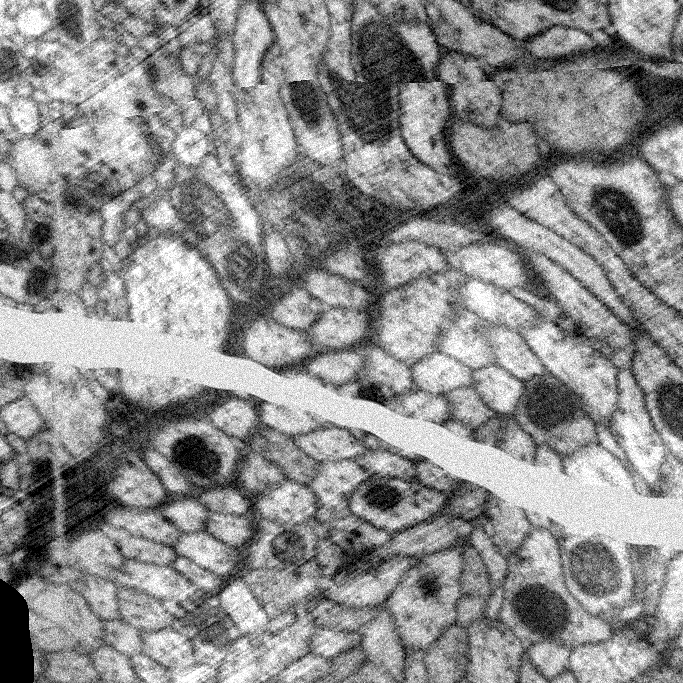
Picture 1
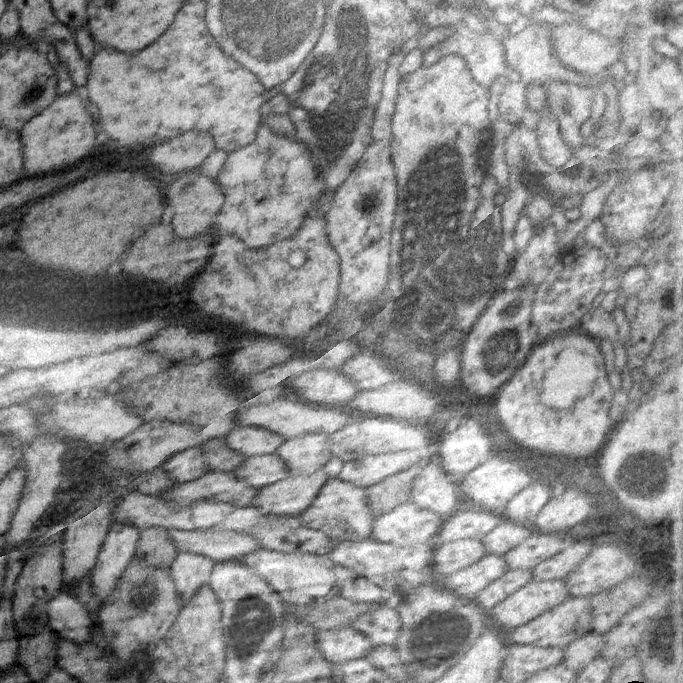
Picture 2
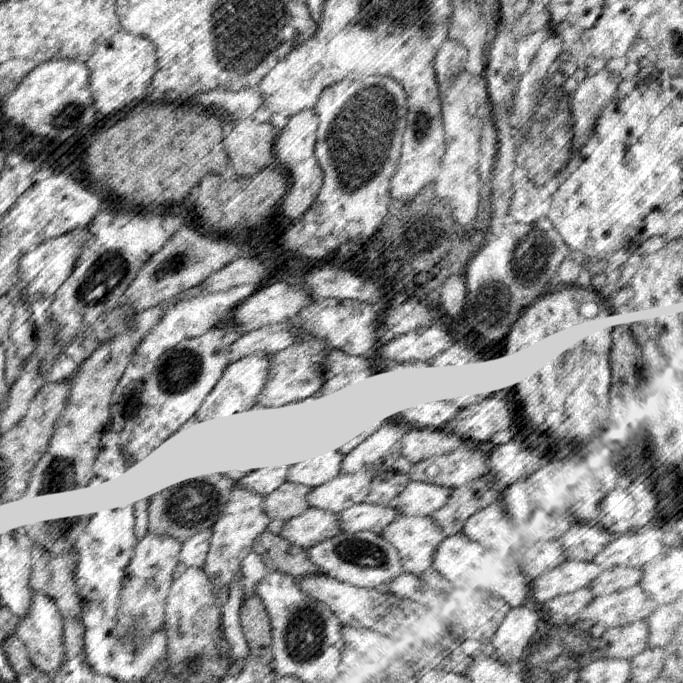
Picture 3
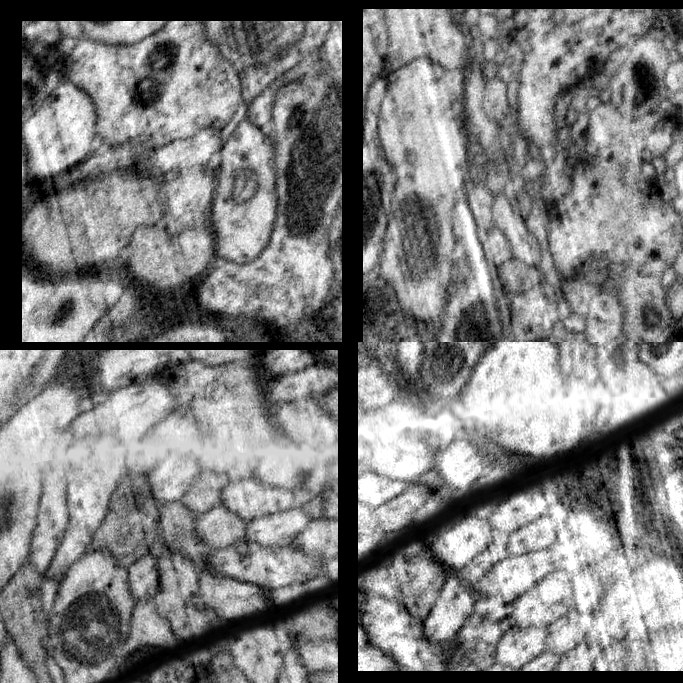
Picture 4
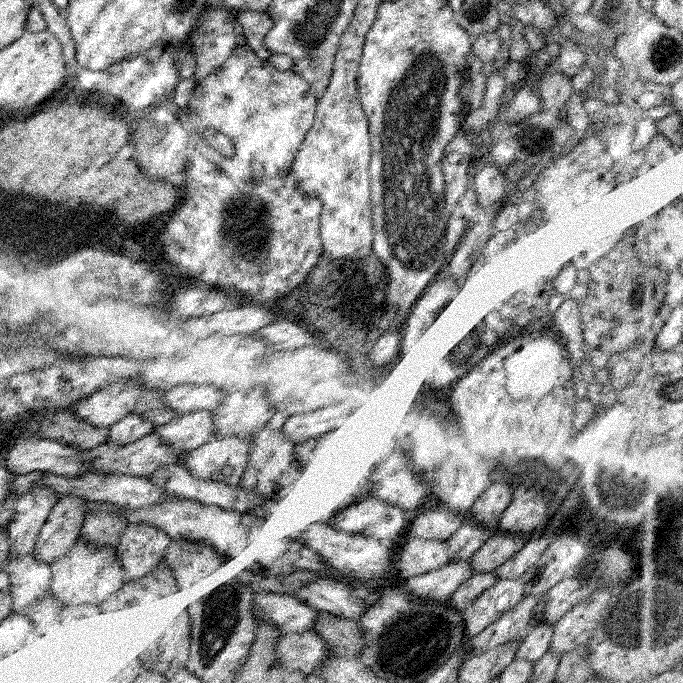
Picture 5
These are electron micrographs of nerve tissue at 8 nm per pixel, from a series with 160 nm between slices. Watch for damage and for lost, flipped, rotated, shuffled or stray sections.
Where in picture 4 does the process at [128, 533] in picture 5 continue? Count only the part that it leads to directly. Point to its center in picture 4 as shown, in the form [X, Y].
[144, 577]

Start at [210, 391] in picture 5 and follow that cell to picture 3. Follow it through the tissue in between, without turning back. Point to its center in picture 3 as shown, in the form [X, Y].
[316, 469]

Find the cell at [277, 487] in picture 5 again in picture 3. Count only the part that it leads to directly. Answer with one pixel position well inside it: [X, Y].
[416, 538]

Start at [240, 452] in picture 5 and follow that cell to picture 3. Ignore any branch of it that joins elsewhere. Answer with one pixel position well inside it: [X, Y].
[360, 518]

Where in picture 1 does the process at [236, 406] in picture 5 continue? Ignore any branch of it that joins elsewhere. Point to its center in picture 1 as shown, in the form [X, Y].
[390, 379]

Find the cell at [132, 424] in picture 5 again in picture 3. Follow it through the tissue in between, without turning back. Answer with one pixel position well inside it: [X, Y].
[264, 481]

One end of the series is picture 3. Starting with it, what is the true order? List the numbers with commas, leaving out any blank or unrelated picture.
3, 1, 4, 2, 5

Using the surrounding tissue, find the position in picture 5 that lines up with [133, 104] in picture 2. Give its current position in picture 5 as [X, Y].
[111, 25]

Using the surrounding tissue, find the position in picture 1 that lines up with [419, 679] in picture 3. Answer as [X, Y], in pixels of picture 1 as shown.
[337, 642]

